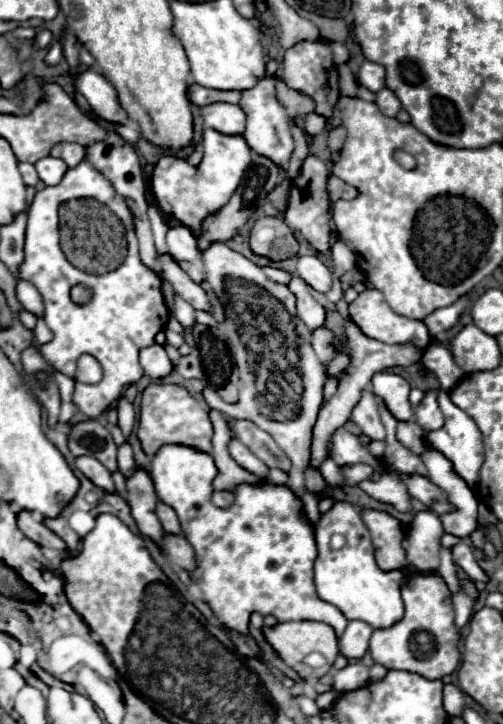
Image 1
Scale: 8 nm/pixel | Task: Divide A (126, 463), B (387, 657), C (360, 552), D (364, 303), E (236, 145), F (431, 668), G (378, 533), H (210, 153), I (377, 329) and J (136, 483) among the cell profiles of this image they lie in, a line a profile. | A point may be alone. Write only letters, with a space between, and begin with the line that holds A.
A
B F
C
D I
E H
G
J

